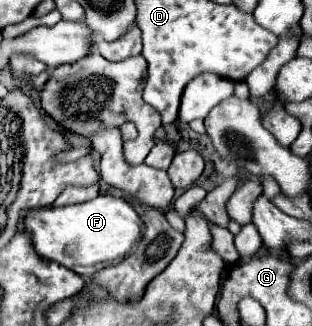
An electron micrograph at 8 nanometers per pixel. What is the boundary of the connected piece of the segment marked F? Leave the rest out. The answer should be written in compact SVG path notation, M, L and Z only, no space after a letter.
M97 196L95 200L73 204L73 206L49 206L29 210L23 218L25 230L31 234L35 252L47 260L59 262L75 274L87 278L103 266L121 262L139 242L143 232L143 222L135 208L113 196Z

